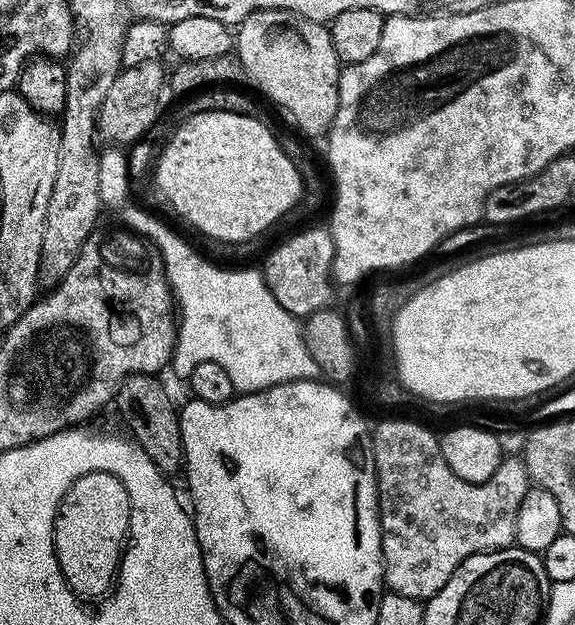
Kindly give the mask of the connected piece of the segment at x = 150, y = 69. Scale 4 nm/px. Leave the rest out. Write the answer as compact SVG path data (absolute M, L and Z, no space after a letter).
M147 61L146 63L138 63L137 65L129 65L121 68L114 83L110 86L100 107L97 115L96 128L99 136L105 137L108 143L115 143L120 147L128 147L131 141L136 141L156 120L160 117L160 88L166 85L166 69L164 73L163 64L160 61Z

